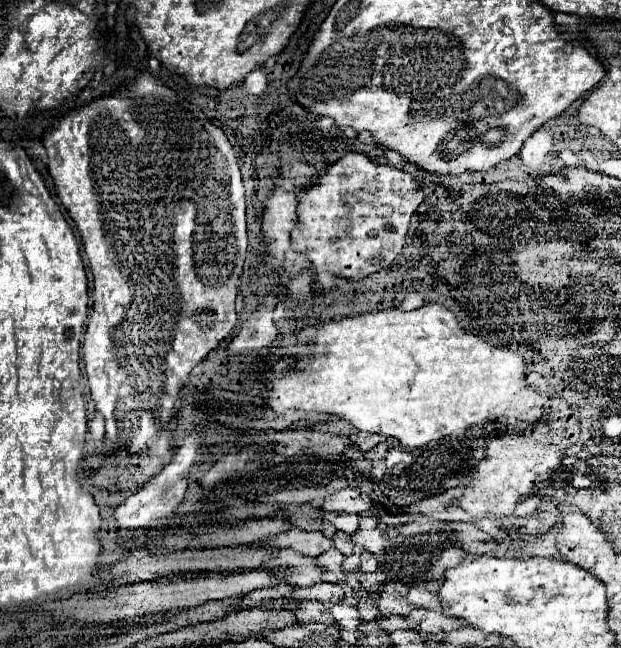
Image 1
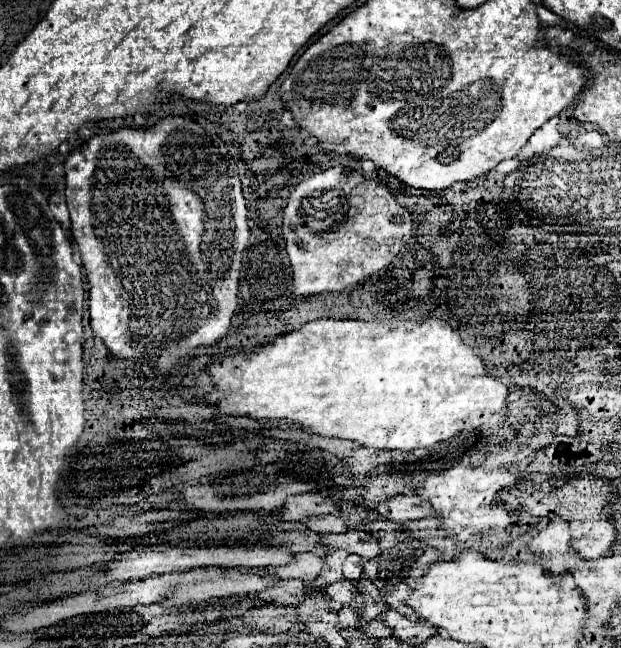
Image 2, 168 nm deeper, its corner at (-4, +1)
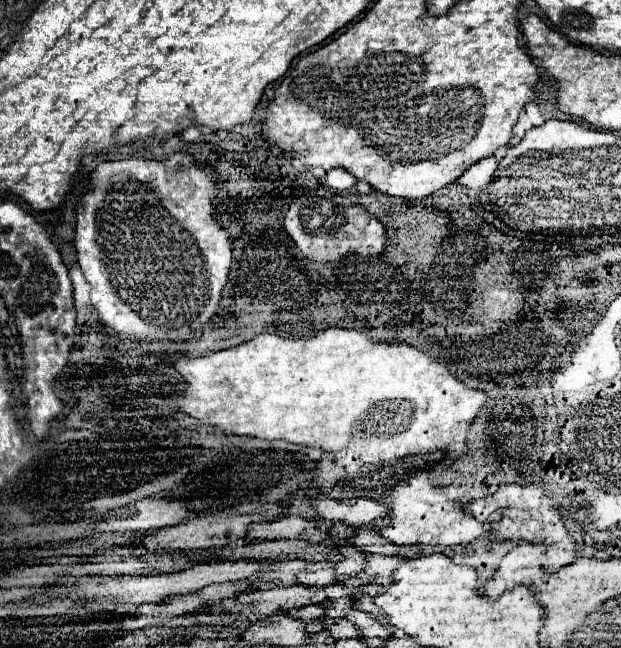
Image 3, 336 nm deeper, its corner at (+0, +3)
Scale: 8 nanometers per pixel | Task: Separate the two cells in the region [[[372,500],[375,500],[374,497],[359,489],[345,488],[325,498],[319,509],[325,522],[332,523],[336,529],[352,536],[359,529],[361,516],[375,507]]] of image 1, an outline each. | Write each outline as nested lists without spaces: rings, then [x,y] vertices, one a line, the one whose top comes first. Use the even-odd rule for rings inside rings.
[[[345,488],[339,493],[332,494],[325,498],[319,505],[320,511],[341,512],[352,514],[367,514],[375,504],[374,497],[368,496],[359,489]]]
[[[322,511],[321,515],[325,522],[332,523],[336,529],[349,533],[349,536],[352,536],[352,534],[359,529],[359,523],[362,516],[361,514],[325,511]]]

